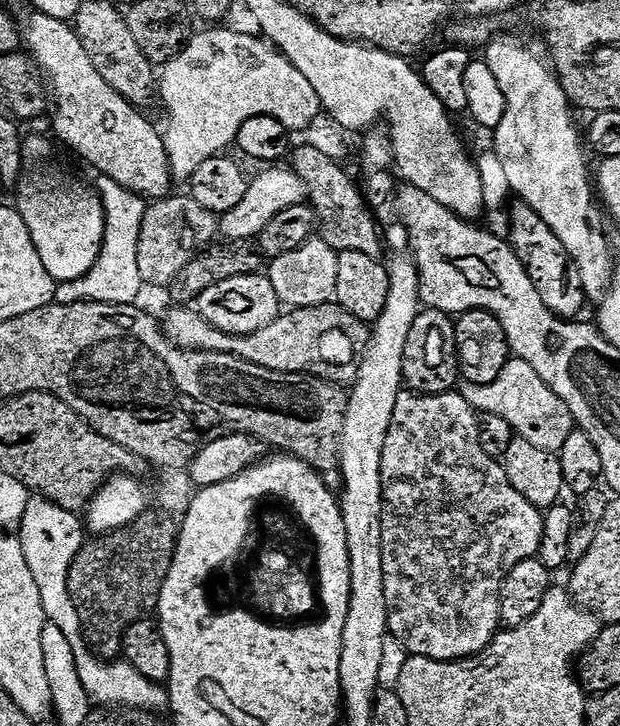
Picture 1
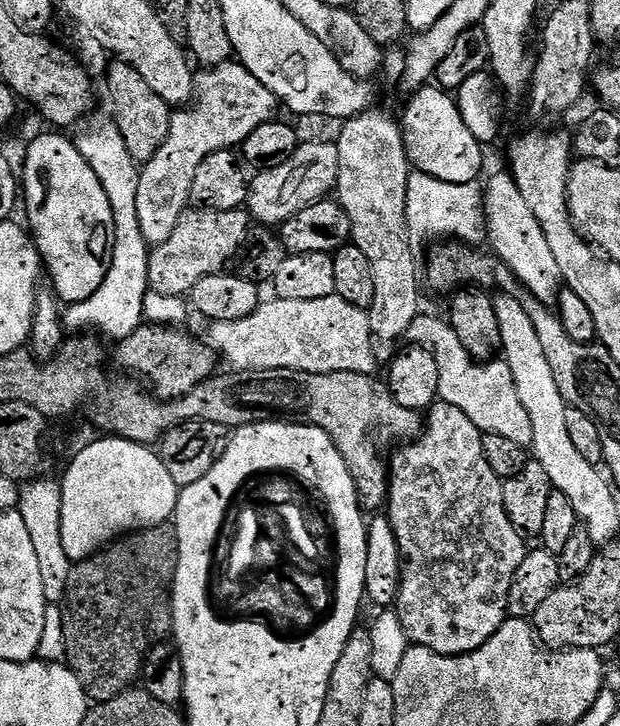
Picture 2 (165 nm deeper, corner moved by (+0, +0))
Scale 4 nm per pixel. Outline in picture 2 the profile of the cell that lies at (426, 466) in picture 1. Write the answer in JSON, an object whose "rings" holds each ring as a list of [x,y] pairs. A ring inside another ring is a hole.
{"rings":[[[437,402],[427,409],[426,423],[415,440],[405,443],[396,453],[390,456],[390,471],[388,473],[388,502],[386,505],[386,519],[392,523],[394,538],[398,542],[400,551],[400,589],[396,595],[394,611],[396,617],[402,622],[402,630],[406,630],[409,641],[415,647],[429,648],[439,656],[465,656],[468,652],[478,650],[488,641],[501,626],[509,619],[508,599],[510,598],[510,586],[514,582],[514,574],[518,574],[518,566],[522,566],[522,558],[530,551],[525,537],[518,530],[514,530],[514,522],[510,522],[510,514],[506,514],[504,505],[504,485],[490,470],[490,462],[486,462],[486,454],[482,450],[484,433],[458,406],[450,406],[443,402]]]}

